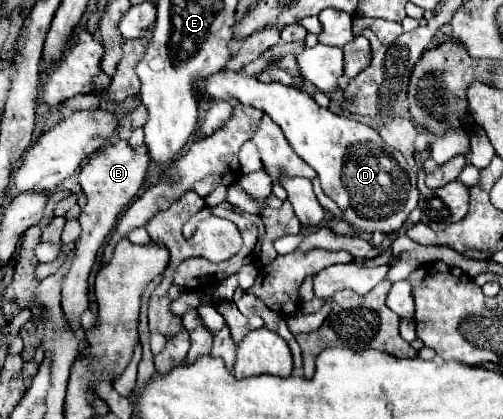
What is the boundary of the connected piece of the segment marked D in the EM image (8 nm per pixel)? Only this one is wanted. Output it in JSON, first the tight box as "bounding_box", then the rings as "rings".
{"bounding_box":[200,71,418,233],"rings":[[[220,71],[200,81],[200,89],[204,97],[234,97],[270,115],[282,127],[294,153],[318,173],[324,193],[342,209],[344,219],[356,233],[396,233],[406,223],[410,211],[418,207],[416,171],[404,161],[402,153],[388,147],[372,127],[320,107],[302,89],[282,83],[260,83],[256,75],[244,71]]]}

